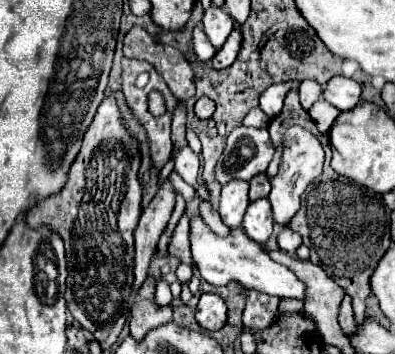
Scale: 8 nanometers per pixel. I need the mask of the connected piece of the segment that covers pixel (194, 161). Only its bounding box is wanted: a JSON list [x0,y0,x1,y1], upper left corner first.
[175,147,210,200]

